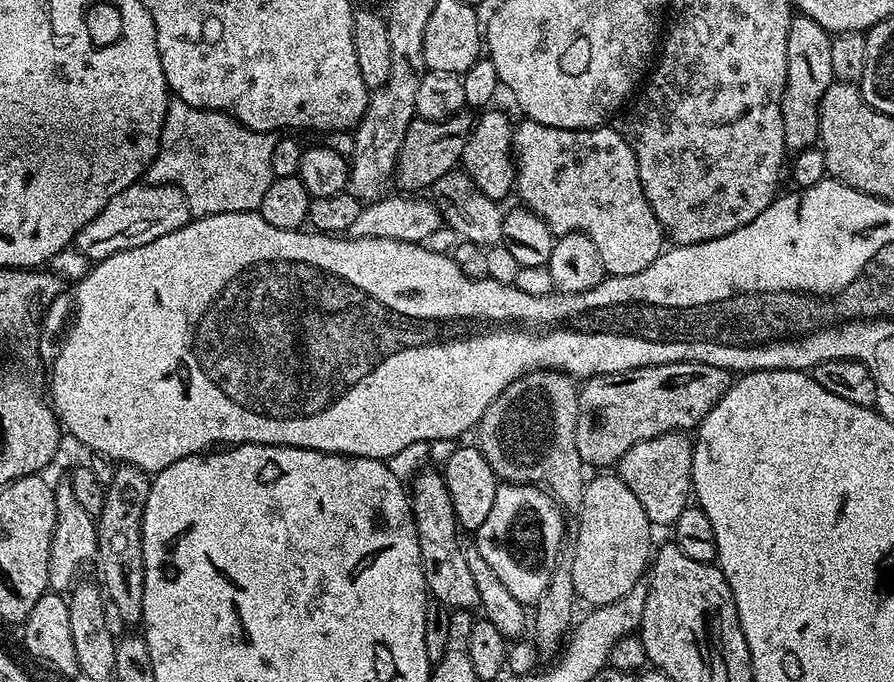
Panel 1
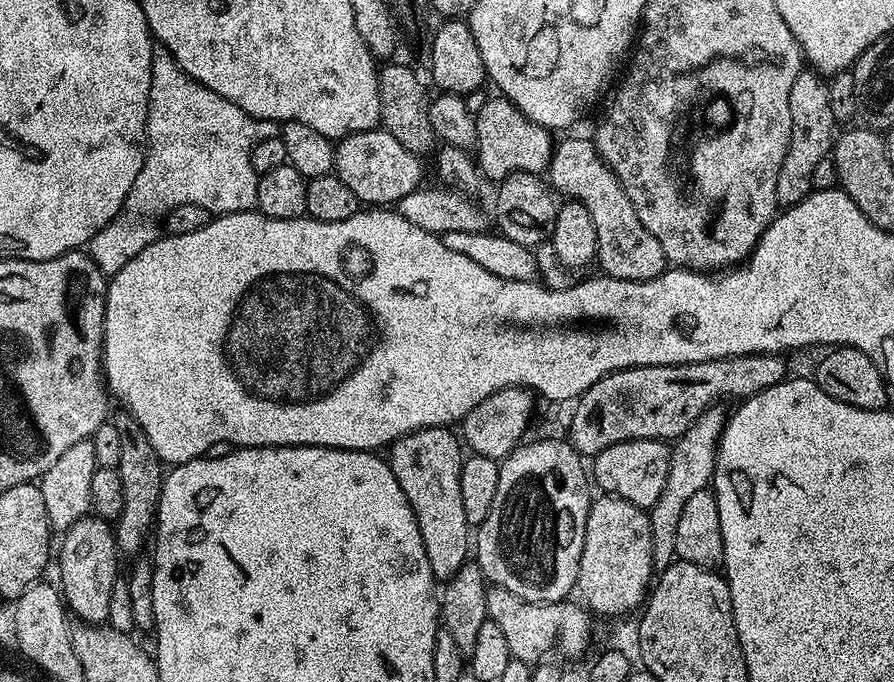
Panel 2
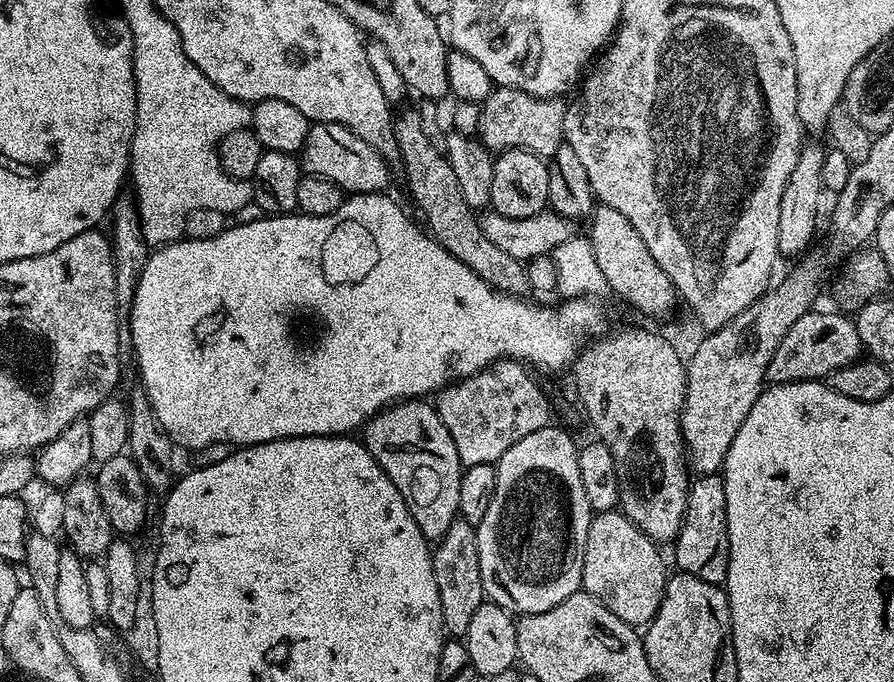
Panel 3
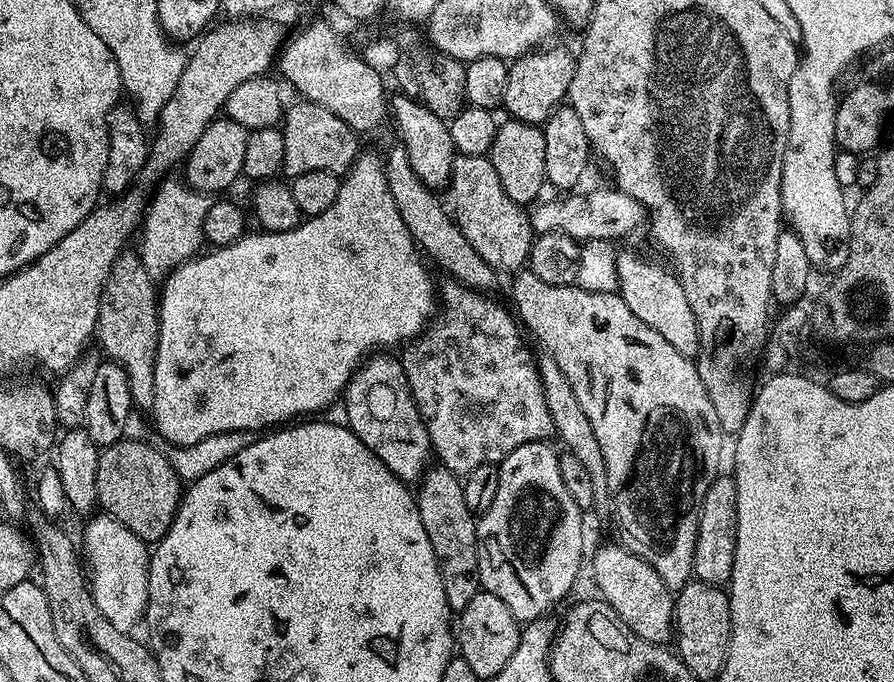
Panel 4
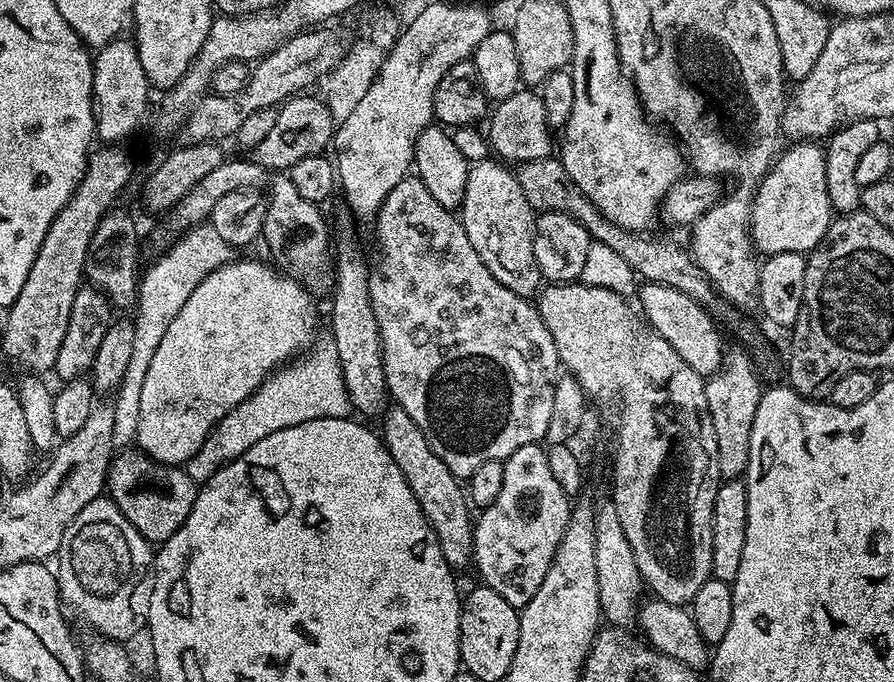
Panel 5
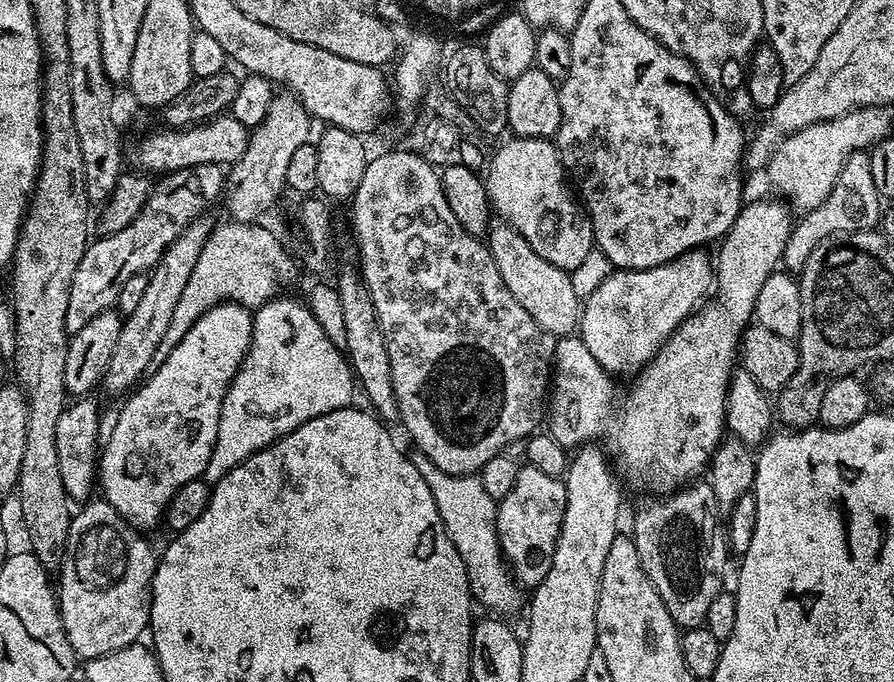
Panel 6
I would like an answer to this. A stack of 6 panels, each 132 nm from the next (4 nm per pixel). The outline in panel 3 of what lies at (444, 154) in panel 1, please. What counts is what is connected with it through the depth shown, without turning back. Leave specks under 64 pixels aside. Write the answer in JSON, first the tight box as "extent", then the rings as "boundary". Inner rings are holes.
{"extent":[298,123,389,193],"boundary":[[[313,123],[306,134],[304,147],[298,153],[298,159],[307,175],[326,178],[343,188],[345,193],[384,192],[387,189],[389,161],[378,154],[374,146],[362,142],[358,134],[341,124]]]}

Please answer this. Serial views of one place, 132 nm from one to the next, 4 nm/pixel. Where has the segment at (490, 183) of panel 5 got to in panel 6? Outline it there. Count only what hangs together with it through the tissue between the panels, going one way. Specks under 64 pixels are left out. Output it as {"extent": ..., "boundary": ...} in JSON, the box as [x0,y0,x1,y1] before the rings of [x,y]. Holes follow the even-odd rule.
{"extent":[486,222,582,338],"boundary":[[[496,222],[489,227],[486,243],[498,266],[498,274],[502,274],[502,282],[506,282],[506,290],[518,298],[519,304],[542,330],[559,338],[571,336],[579,329],[582,299],[574,292],[572,277],[567,271],[539,257],[526,238],[505,222]]]}

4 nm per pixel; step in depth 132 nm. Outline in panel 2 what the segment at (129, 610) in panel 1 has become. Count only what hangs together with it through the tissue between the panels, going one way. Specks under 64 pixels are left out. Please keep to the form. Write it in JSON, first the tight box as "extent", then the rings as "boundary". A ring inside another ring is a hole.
{"extent":[110,410,166,558],"boundary":[[[123,410],[117,412],[117,416],[115,413],[111,417],[110,423],[117,428],[121,439],[121,453],[115,470],[122,482],[122,510],[120,517],[114,521],[114,531],[117,549],[123,555],[125,552],[128,558],[132,558],[143,549],[140,547],[143,546],[144,539],[147,536],[149,539],[153,531],[156,507],[162,494],[166,468],[158,458],[154,446],[150,446],[150,438],[146,438],[146,432],[142,430],[142,426],[138,426],[138,418]]]}

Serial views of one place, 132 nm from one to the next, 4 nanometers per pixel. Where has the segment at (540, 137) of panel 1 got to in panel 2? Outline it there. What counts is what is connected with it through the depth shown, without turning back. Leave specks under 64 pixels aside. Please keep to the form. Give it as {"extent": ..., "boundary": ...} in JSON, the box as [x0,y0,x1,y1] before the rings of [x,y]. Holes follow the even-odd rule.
{"extent":[546,136,666,280],"boundary":[[[572,136],[561,144],[559,141],[553,147],[552,163],[546,176],[561,197],[578,200],[586,210],[590,210],[590,218],[594,218],[594,226],[598,230],[598,265],[603,275],[619,280],[649,280],[666,271],[664,251],[662,246],[658,246],[658,238],[638,222],[634,202],[630,202],[619,178],[600,157],[591,139]]]}

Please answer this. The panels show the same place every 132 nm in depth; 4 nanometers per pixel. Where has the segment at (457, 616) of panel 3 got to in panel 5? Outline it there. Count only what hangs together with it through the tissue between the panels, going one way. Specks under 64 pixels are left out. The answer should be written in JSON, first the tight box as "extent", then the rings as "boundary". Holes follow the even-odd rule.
{"extent":[382,406,474,570],"boundary":[[[392,406],[385,411],[382,417],[384,432],[382,439],[390,458],[398,462],[398,470],[402,470],[402,478],[410,482],[410,490],[414,490],[414,498],[418,498],[418,506],[422,506],[422,514],[430,522],[434,534],[438,538],[438,544],[442,546],[442,556],[453,570],[461,570],[473,563],[472,534],[474,531],[474,512],[470,507],[470,501],[466,495],[465,485],[461,477],[455,476],[434,454],[426,434],[422,434],[422,426],[406,414],[399,406]]]}

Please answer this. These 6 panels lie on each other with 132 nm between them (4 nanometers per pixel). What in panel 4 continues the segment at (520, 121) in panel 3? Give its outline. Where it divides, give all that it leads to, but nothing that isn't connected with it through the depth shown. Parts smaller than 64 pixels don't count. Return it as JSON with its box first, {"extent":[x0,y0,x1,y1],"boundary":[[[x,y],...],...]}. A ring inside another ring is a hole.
{"extent":[502,48,576,126],"boundary":[[[548,48],[545,52],[541,50],[533,50],[525,54],[525,56],[518,56],[511,61],[508,69],[508,77],[506,78],[506,94],[504,95],[504,102],[502,105],[503,111],[508,111],[507,115],[513,120],[521,120],[527,124],[534,124],[537,126],[543,125],[547,120],[548,115],[559,108],[562,101],[567,97],[568,87],[576,73],[576,56],[573,53],[568,53],[564,48]]]}

